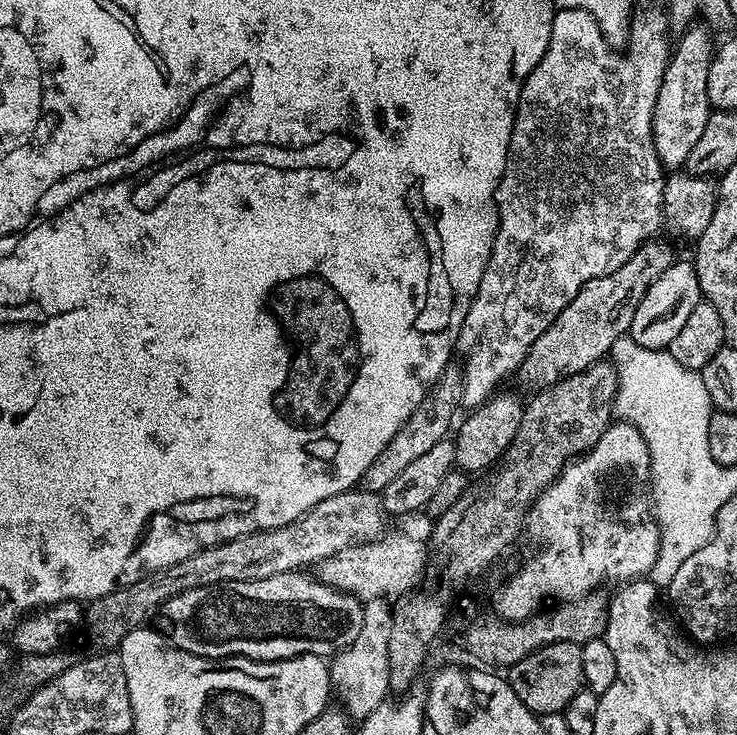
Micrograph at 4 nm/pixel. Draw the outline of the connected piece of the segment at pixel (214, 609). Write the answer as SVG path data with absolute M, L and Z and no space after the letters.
M297 570L250 582L226 582L186 590L161 606L159 631L174 646L210 660L225 660L228 656L244 656L248 660L331 657L358 638L364 604L351 592L341 592L308 574Z

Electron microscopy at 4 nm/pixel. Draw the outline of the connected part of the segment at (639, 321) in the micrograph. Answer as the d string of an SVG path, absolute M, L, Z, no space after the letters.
M673 259L672 264L666 266L666 270L662 270L654 282L650 282L646 294L642 294L642 302L638 302L638 310L634 310L634 322L628 327L628 335L638 342L638 346L667 349L668 344L674 342L676 335L681 332L686 318L690 318L694 306L701 302L695 263L691 259Z

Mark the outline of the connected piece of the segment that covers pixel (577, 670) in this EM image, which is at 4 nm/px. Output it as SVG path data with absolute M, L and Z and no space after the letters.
M554 642L534 650L526 658L522 658L507 669L508 685L518 694L518 698L537 716L563 713L565 706L584 688L582 674L582 650L579 644L570 642Z

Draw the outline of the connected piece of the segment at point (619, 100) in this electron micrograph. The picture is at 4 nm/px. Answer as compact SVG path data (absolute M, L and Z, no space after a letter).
M648 4L645 8L637 7L632 13L632 19L630 21L630 31L627 33L626 39L628 39L628 49L625 52L615 52L611 48L609 41L606 39L603 32L600 30L599 24L597 24L594 17L589 12L582 10L581 8L561 8L557 7L552 14L552 33L550 34L550 42L548 43L548 49L546 54L542 54L542 58L538 62L538 66L534 66L534 70L524 80L524 85L520 91L520 101L516 107L516 121L512 127L512 133L510 134L510 146L508 147L508 161L504 167L504 173L500 179L500 189L496 192L496 203L500 210L500 225L496 231L496 241L492 247L492 253L488 259L488 265L486 270L482 274L482 282L478 286L476 291L476 297L472 299L472 305L470 310L466 314L466 318L462 322L462 330L460 331L460 339L458 341L458 352L464 355L464 373L460 376L459 387L462 389L462 404L465 409L471 410L477 408L479 404L484 404L488 400L489 396L493 395L501 387L500 382L508 375L515 373L519 369L520 364L526 358L526 354L530 350L530 346L534 346L534 342L538 342L538 338L542 338L549 326L554 322L554 318L558 318L558 314L562 314L562 310L566 310L566 306L576 297L578 290L582 290L582 286L586 286L586 282L590 282L594 278L599 276L605 276L608 272L618 270L618 266L622 266L626 261L635 254L640 248L641 244L645 240L649 239L653 235L652 232L656 227L661 227L662 213L664 211L664 182L666 179L666 170L660 165L660 159L654 148L654 134L652 133L652 119L654 118L654 102L658 98L658 90L662 86L664 81L664 71L668 65L668 58L670 55L670 40L668 44L668 24L670 25L670 17L663 7L660 8L656 4Z

